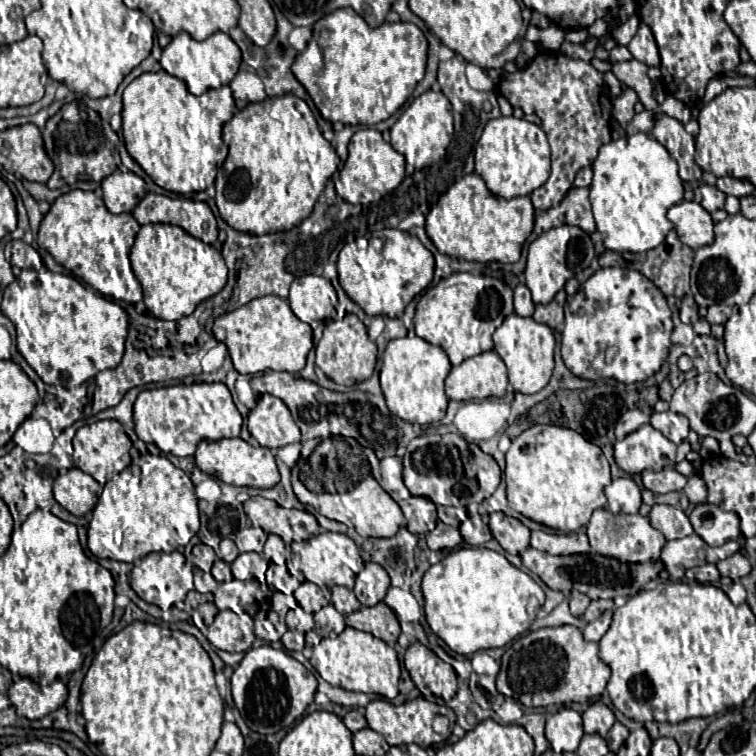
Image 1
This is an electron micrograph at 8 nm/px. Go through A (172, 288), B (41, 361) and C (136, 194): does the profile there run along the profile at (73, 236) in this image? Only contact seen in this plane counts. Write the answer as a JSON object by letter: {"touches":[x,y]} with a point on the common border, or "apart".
{"A":{"touches":[131,266]},"B":{"touches":[93,288]},"C":{"touches":[109,210]}}

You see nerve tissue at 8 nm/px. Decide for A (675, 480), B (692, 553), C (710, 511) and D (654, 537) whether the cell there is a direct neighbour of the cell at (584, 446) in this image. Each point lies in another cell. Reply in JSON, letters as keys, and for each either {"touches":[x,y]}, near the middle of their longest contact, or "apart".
{"A":"apart","B":"apart","C":"apart","D":{"touches":[589,519]}}

